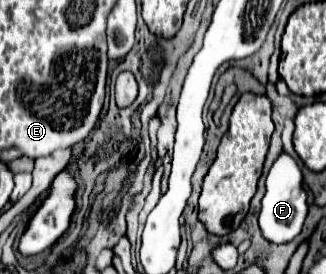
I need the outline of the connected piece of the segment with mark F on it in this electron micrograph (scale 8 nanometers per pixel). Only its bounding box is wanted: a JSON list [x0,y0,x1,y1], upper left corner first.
[258,153,308,243]

